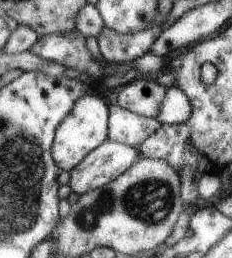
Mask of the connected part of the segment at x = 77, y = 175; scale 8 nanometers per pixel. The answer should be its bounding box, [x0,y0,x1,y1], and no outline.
[69,138,140,196]

